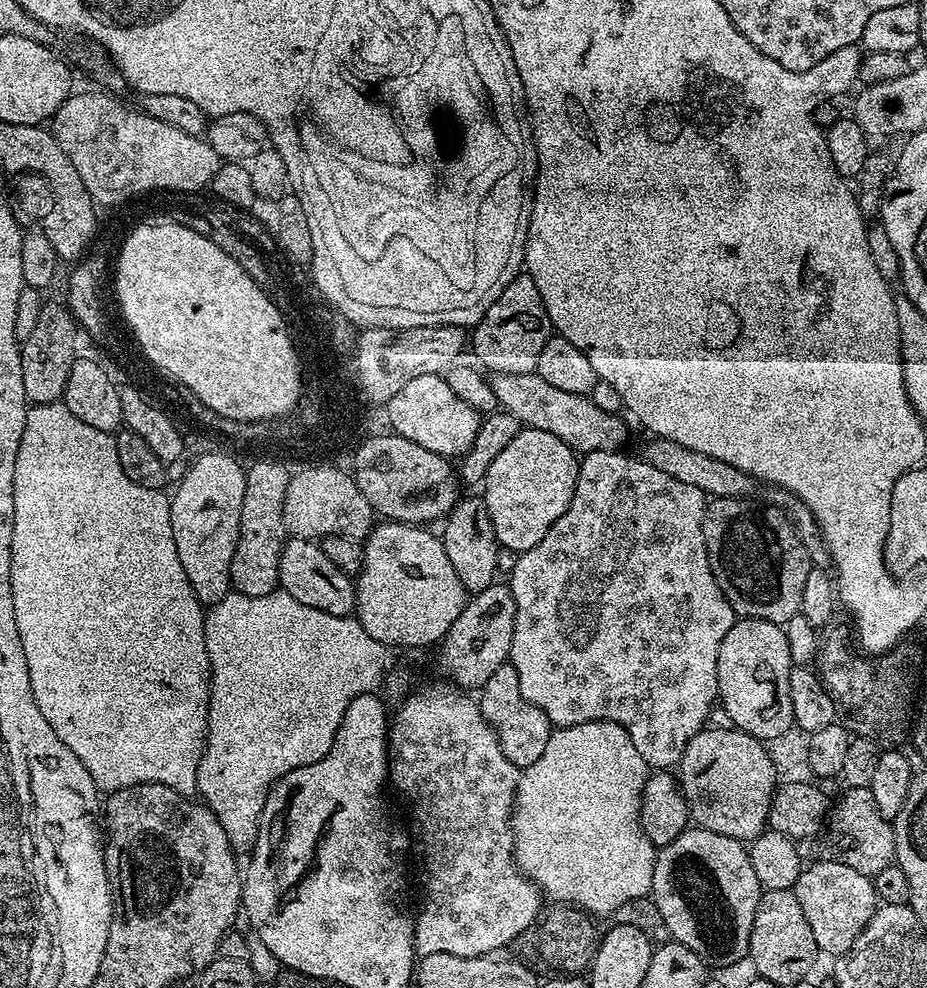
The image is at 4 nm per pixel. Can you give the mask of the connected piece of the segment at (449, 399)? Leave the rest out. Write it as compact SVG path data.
M436 374L411 379L390 398L386 411L395 435L410 438L410 442L418 442L418 446L426 446L426 450L434 450L434 454L449 458L459 458L470 450L470 446L474 446L482 419L481 413L450 390L443 375Z

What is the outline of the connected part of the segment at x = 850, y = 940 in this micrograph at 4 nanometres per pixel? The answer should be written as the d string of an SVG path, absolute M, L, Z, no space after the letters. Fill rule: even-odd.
M823 859L801 871L794 891L806 922L810 922L817 949L839 958L856 945L856 939L866 930L870 918L874 918L878 907L876 886L873 877L858 874L858 870L837 860Z

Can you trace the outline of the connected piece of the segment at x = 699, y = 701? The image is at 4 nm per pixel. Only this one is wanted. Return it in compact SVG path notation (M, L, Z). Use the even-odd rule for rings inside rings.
M620 450L587 453L579 461L574 498L566 514L562 514L562 518L550 526L546 538L542 538L538 546L517 555L516 564L510 573L510 587L516 607L510 662L514 670L518 670L522 698L526 698L526 702L534 702L534 706L538 706L538 710L542 710L542 714L546 714L548 721L556 728L599 720L614 722L622 726L626 734L630 734L630 742L634 742L638 754L642 754L649 769L672 770L679 765L690 738L694 738L694 734L698 734L709 723L712 704L714 708L720 694L718 650L722 646L722 638L730 634L730 626L736 624L738 617L710 570L710 558L706 554L706 542L702 534L706 507L704 492L694 486L686 486L686 482L678 482L678 478L670 478L670 474L662 474L662 470L654 470L654 466L650 466L639 455L624 454Z

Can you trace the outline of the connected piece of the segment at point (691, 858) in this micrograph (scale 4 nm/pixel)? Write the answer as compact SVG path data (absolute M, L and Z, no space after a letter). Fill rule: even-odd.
M689 826L657 851L650 900L656 903L669 937L694 950L705 965L728 968L747 957L761 891L747 847L726 834Z

